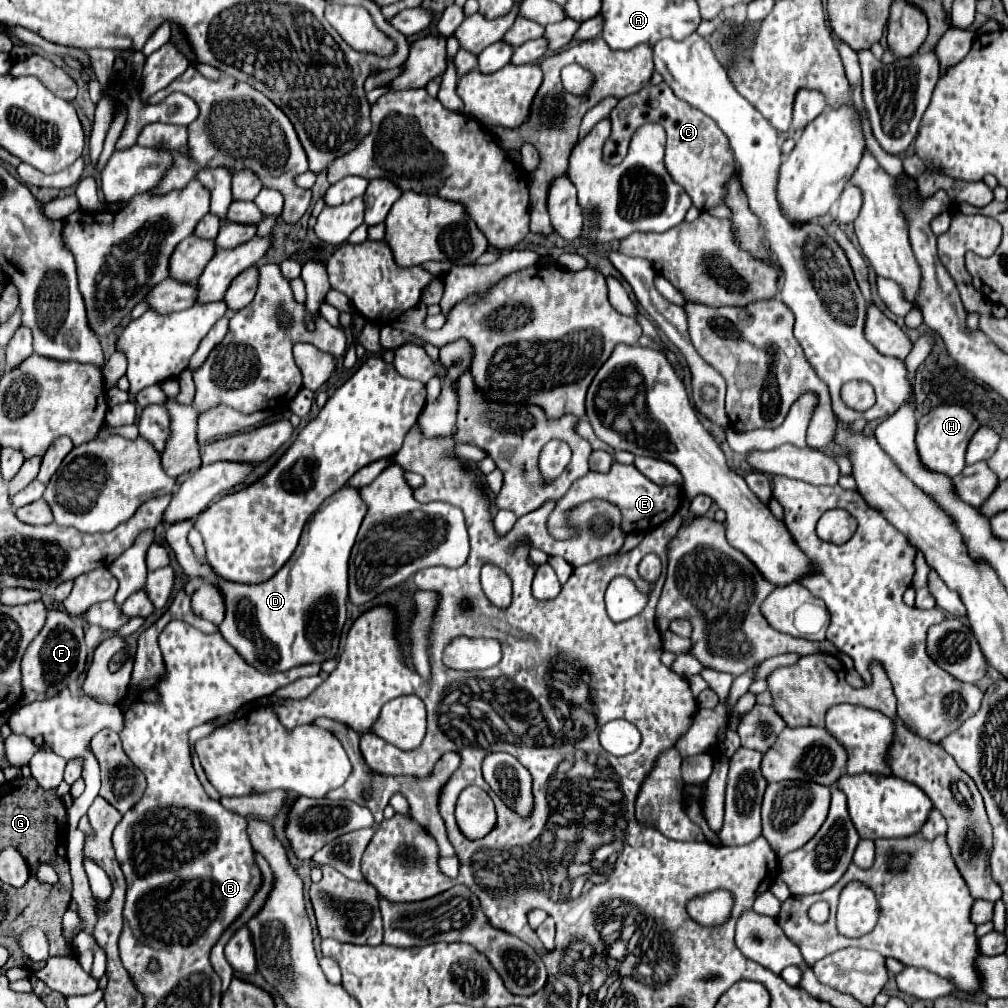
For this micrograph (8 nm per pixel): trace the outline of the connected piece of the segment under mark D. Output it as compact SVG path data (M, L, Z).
M346 483L310 517L306 533L300 537L298 553L294 553L270 581L258 585L222 579L208 561L200 561L186 541L186 529L192 527L190 521L168 527L166 541L188 577L202 577L208 583L216 581L226 607L226 617L220 625L224 639L258 671L276 673L302 663L324 663L336 657L340 631L346 621L346 565L364 515L366 503L362 501L360 487L350 487Z

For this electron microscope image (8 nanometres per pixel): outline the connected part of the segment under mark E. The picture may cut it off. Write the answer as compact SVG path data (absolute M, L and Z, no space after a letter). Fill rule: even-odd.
M618 461L612 463L608 473L596 473L596 471L588 471L584 477L576 479L572 483L572 487L568 489L568 493L556 501L554 511L550 513L548 519L548 531L554 539L570 539L570 529L566 527L566 519L564 513L568 509L572 509L576 503L582 501L590 501L590 499L606 499L612 501L620 507L622 511L622 527L624 531L632 533L632 531L648 531L660 523L664 523L668 517L672 517L676 513L676 509L682 503L682 493L678 487L660 487L656 483L652 483L650 479L646 479L634 465L622 465Z

